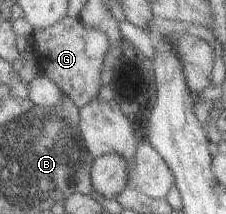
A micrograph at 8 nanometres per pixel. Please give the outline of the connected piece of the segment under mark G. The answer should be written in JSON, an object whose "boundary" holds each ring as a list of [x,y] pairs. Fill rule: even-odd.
{"boundary":[[[65,16],[49,27],[33,28],[33,49],[39,73],[46,75],[76,106],[83,109],[101,89],[103,58],[111,43],[105,33],[95,27],[85,27],[78,17]]]}

